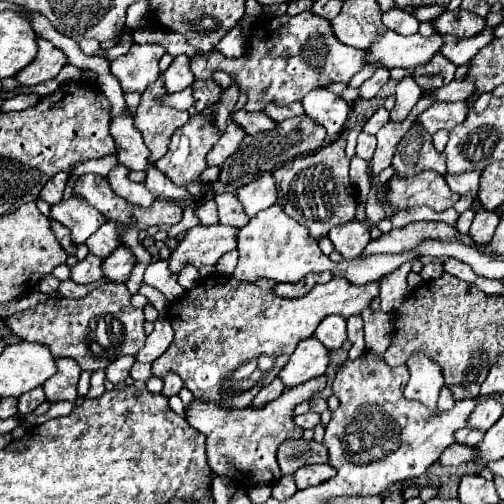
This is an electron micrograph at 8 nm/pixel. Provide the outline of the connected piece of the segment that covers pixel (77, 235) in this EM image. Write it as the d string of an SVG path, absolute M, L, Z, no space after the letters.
M73 194L69 200L53 204L49 216L71 230L71 238L75 244L83 244L101 224L107 222L107 218L99 214L99 210L87 206L87 202L83 202L77 194Z

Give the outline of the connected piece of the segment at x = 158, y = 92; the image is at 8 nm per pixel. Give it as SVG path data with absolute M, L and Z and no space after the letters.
M157 78L143 94L135 112L135 128L143 134L149 148L149 162L157 162L165 152L171 134L189 120L189 112L181 112L155 102L155 96L163 96L163 80Z

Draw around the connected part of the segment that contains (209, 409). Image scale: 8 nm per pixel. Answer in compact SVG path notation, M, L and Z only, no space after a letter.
M327 374L313 378L305 382L303 386L287 390L281 398L269 402L267 406L259 410L253 410L253 408L227 410L213 402L193 400L193 404L187 406L187 422L195 430L207 436L207 464L211 466L211 470L215 470L217 476L231 478L235 484L245 488L277 482L281 478L281 468L275 458L277 446L283 440L303 436L303 430L293 424L293 418L295 418L293 408L299 402L315 398L327 386L327 380L329 380Z

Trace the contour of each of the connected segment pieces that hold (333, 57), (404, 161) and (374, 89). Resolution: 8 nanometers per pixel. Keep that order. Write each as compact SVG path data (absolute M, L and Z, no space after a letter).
M301 12L299 16L275 16L265 26L255 26L245 42L245 52L239 58L227 58L217 50L195 54L191 58L191 72L197 80L207 80L217 70L229 72L235 78L241 94L247 94L243 110L259 112L269 104L287 106L291 102L301 102L307 92L331 82L347 84L359 70L365 68L365 54L365 50L343 46L343 42L331 34L327 18Z
M413 122L397 144L391 166L403 178L421 174L425 170L434 170L441 175L447 171L445 156L433 148L431 134L427 134L419 122Z
M379 68L361 88L359 88L359 96L361 98L373 98L379 94L379 90L389 82L389 68Z

